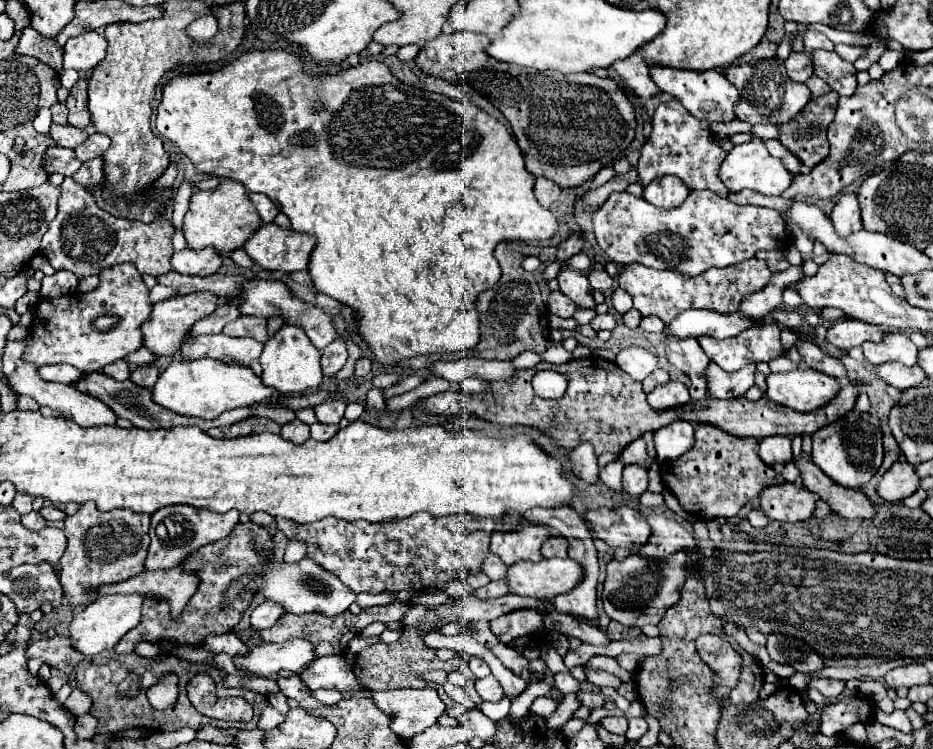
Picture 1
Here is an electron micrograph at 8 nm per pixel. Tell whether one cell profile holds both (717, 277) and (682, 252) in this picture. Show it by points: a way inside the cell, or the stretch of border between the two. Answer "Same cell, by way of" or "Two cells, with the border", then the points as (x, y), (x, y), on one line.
Two cells, with the border (620, 266), (637, 262), (650, 268), (675, 270), (676, 272), (694, 277), (699, 276), (702, 272), (707, 272), (710, 268), (727, 268), (755, 257)

